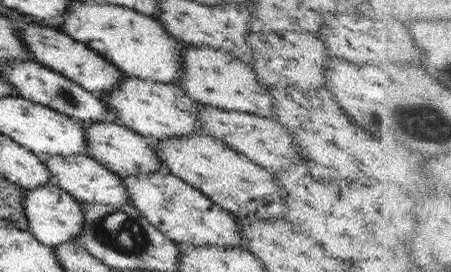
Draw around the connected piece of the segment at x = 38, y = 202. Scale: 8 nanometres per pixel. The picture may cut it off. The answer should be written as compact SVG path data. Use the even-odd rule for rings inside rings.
M47 183L36 189L23 189L23 210L28 224L26 230L35 241L51 248L61 243L72 242L82 232L83 209L78 200L68 195L64 190L52 183Z

